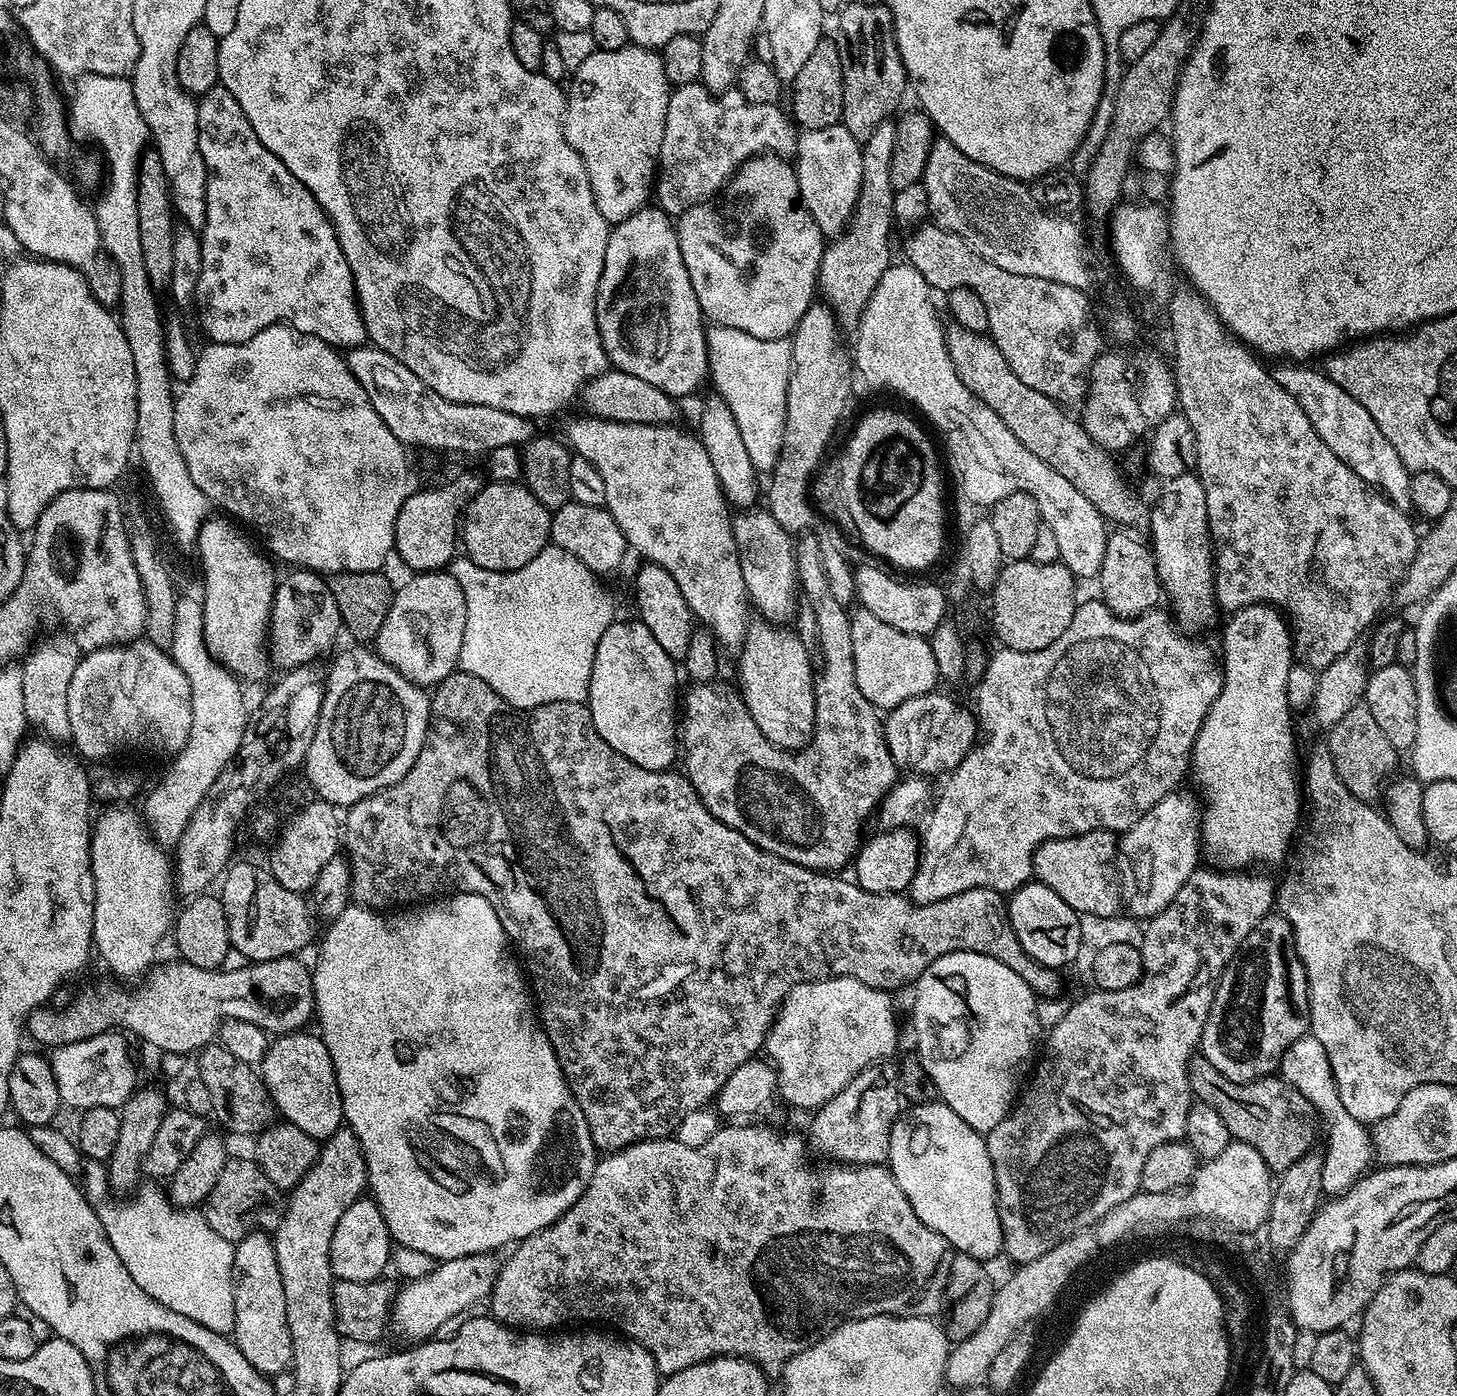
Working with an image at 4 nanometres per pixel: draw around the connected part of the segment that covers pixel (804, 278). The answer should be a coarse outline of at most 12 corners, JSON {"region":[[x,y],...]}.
{"region":[[785,157],[675,221],[705,321],[795,332],[826,245]]}

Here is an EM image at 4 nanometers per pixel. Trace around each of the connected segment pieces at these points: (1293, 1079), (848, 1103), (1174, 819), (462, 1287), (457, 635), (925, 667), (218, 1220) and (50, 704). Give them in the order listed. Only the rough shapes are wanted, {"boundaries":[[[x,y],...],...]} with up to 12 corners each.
{"boundaries":[[[1316,1036],[1298,1038],[1278,1075],[1328,1123],[1322,1186],[1335,1198],[1373,1167],[1369,1129],[1338,1098]],[[897,1065],[862,1070],[815,1109],[812,1140],[844,1166],[884,1164],[902,1111]],[[1177,790],[1119,837],[1134,915],[1174,902],[1202,860],[1197,797]],[[490,1252],[445,1259],[407,1281],[391,1327],[408,1342],[492,1295],[501,1261]],[[451,571],[393,591],[374,650],[410,682],[457,671],[466,598]],[[851,613],[854,678],[878,710],[933,691],[931,643]],[[230,1158],[202,1215],[233,1242],[271,1233],[281,1189],[255,1159]],[[42,640],[22,660],[29,725],[70,737],[78,652]]]}

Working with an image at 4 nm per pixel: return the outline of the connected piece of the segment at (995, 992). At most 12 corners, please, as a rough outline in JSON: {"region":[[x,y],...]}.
{"region":[[977,952],[914,981],[914,1054],[986,1134],[1042,1029],[1036,993]]}

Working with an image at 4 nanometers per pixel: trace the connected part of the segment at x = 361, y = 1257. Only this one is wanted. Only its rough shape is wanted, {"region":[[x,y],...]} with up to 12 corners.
{"region":[[355,1200],[330,1238],[333,1277],[381,1279],[394,1241],[376,1201]]}

